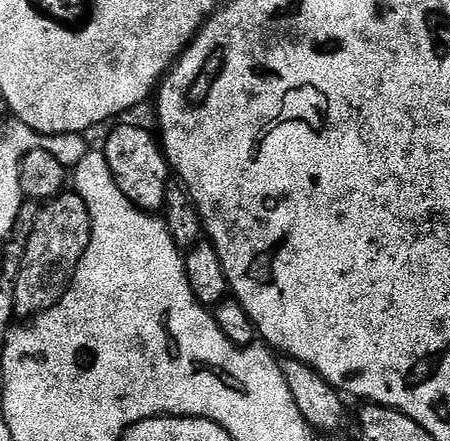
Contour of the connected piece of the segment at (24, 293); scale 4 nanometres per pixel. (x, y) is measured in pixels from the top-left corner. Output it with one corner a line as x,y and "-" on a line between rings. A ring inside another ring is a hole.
65,190
41,207
18,274
17,317
35,318
64,297
78,270
78,262
82,262
82,254
86,254
86,246
90,246
91,233
90,210
86,210
86,202
82,202
75,190

